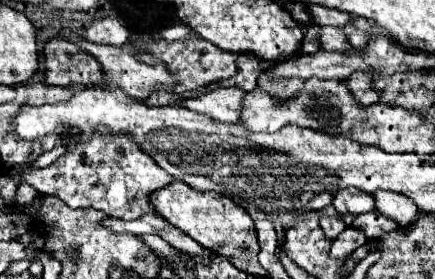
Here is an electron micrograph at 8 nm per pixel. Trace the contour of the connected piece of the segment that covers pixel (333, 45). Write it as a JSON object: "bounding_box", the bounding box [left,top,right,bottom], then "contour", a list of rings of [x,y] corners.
{"bounding_box":[320,26,354,52],"contour":[[[322,26],[320,42],[322,42],[320,48],[330,50],[330,52],[352,52],[354,50],[348,38],[340,32],[340,28],[332,28],[332,26]]]}

